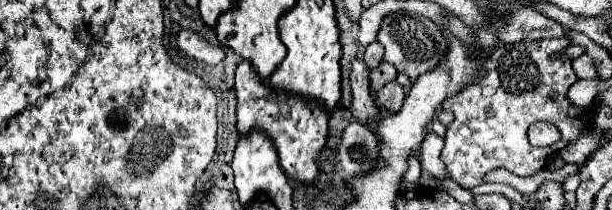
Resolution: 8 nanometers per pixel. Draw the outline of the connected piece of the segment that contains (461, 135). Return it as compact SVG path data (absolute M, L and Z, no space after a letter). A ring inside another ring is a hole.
M552 38L552 40L536 40L536 42L514 42L496 48L488 60L482 62L480 80L474 80L468 88L460 90L456 96L448 98L442 108L454 112L454 122L448 124L446 130L446 144L442 150L442 162L450 170L450 176L454 182L458 182L462 188L472 188L482 184L482 178L496 168L506 168L516 176L532 176L540 172L552 156L556 156L562 148L566 148L570 142L576 142L586 130L590 130L590 108L574 108L574 104L568 100L570 86L578 80L578 76L572 70L572 60L562 58L562 52L570 46L568 38ZM534 122L550 122L554 124L562 140L548 146L548 148L534 148L528 142L528 128Z

